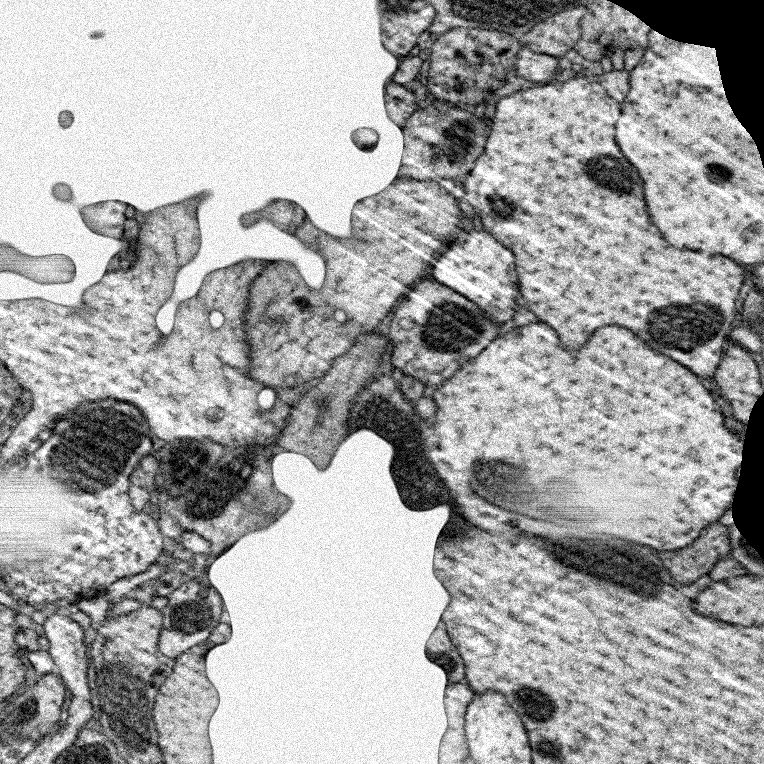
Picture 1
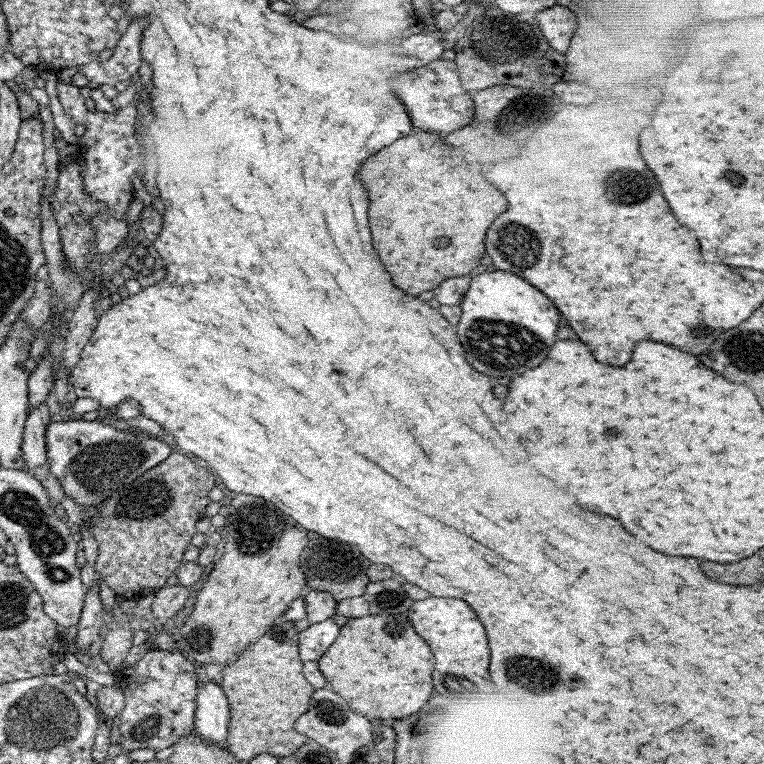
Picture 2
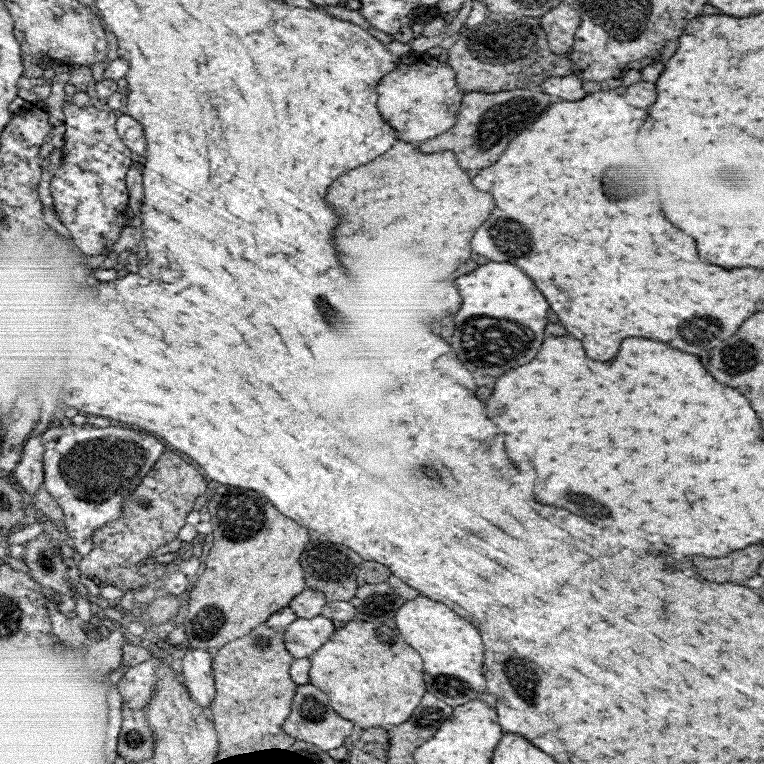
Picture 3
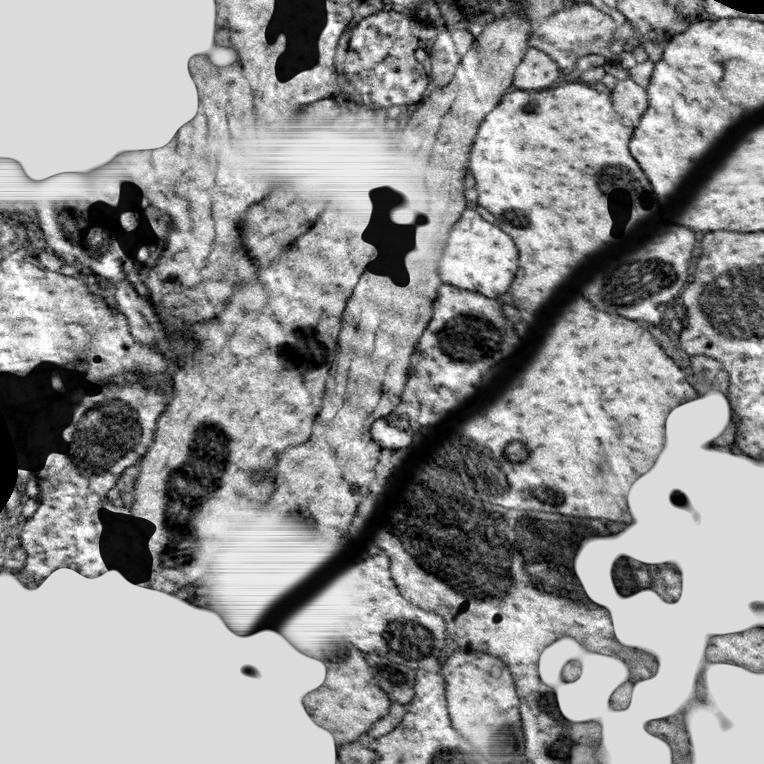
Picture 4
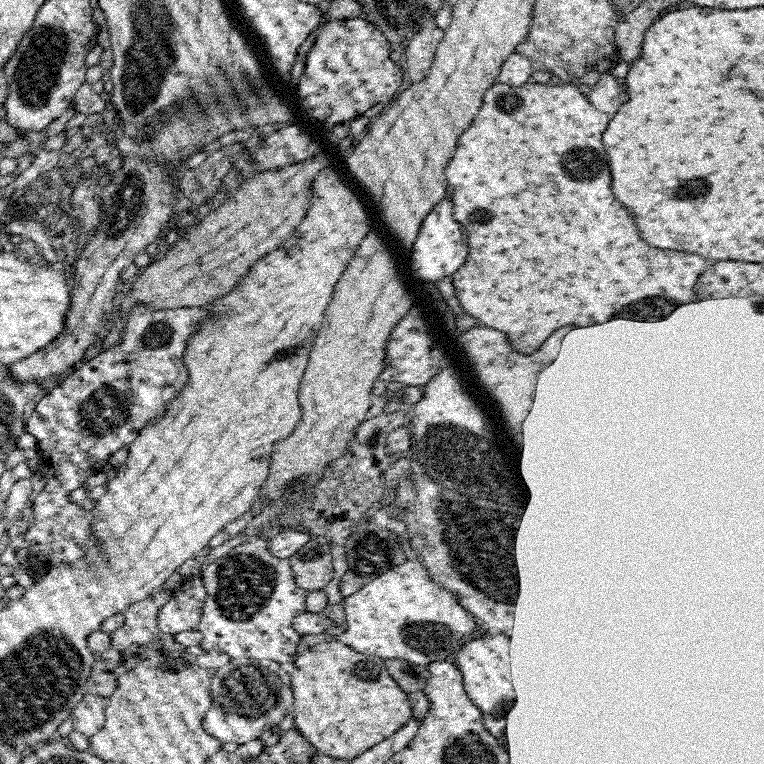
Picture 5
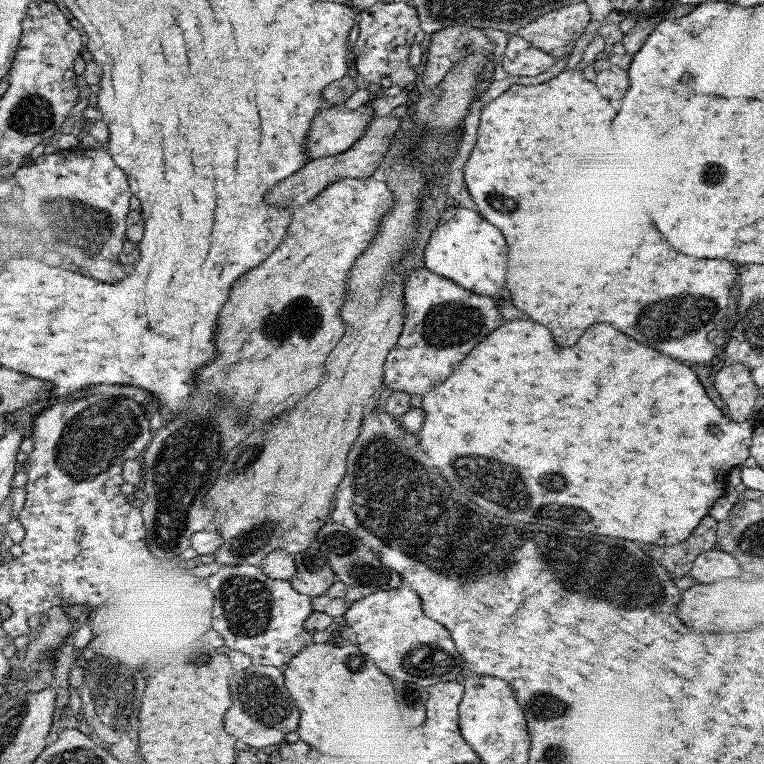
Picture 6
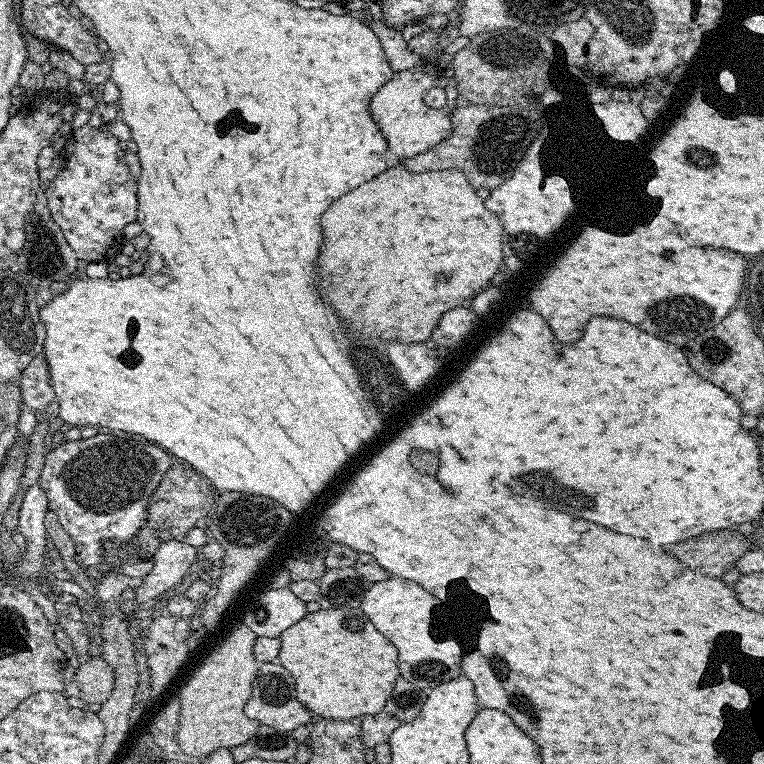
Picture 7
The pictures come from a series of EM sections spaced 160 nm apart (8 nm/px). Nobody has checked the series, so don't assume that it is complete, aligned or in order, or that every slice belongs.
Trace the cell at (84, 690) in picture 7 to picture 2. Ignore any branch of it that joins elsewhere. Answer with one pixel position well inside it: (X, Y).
(117, 643)

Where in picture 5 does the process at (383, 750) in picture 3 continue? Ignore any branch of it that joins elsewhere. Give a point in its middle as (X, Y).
(291, 750)

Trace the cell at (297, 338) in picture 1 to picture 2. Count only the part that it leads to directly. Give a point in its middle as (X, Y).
(429, 210)

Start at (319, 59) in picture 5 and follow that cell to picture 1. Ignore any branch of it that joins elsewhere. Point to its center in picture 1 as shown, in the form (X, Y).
(394, 29)

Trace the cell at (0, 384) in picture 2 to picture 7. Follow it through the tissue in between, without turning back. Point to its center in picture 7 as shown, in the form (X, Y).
(1, 329)

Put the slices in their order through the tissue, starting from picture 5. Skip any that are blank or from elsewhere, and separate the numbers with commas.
5, 4, 6, 1, 7, 3, 2

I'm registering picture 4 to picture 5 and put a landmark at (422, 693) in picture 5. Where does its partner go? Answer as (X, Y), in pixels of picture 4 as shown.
(399, 688)

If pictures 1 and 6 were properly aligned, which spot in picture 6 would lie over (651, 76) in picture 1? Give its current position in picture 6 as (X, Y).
(651, 76)

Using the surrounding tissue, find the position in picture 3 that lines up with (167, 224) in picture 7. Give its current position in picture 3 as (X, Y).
(159, 218)

